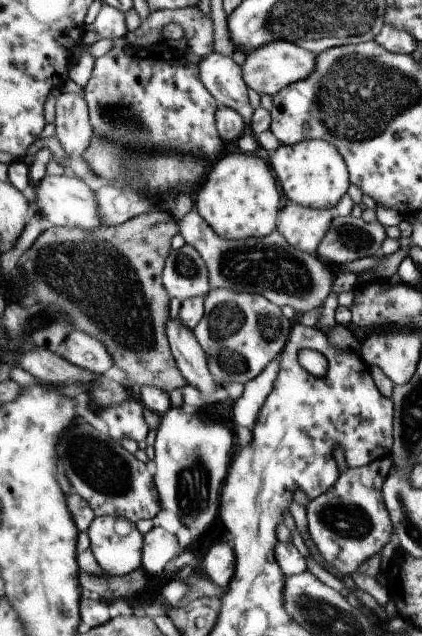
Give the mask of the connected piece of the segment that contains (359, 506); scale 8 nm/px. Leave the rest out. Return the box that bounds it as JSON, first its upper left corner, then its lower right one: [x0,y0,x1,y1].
[306,457,392,575]

